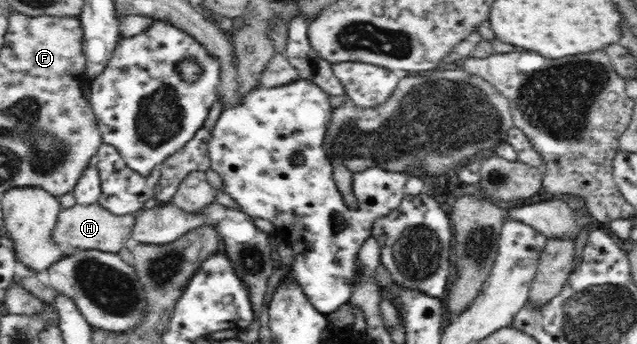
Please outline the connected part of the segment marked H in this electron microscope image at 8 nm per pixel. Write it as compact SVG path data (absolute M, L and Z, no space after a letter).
M98 204L67 207L60 212L57 224L50 234L56 244L68 242L77 249L96 249L107 253L118 253L121 248L131 247L135 214L116 215Z

